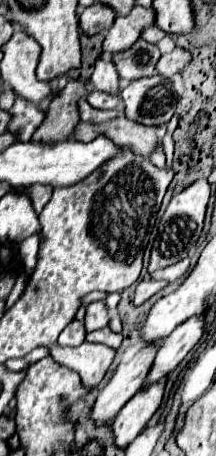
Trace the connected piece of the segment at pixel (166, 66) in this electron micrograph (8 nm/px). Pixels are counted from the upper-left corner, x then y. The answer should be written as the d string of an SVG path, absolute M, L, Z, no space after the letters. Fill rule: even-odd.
M175 48L173 52L163 54L163 56L159 58L159 62L157 62L157 72L159 72L161 76L165 76L165 78L171 78L173 74L181 72L181 70L189 64L189 60L191 60L189 52L185 52L183 48Z

